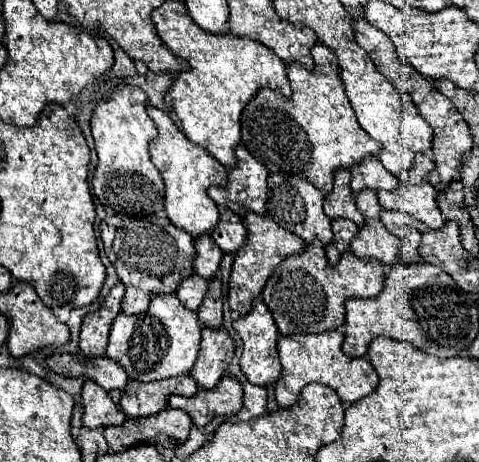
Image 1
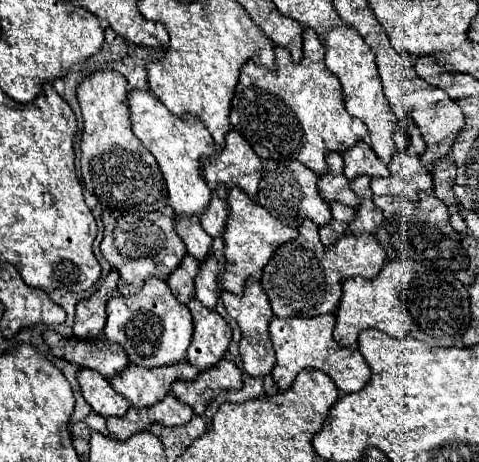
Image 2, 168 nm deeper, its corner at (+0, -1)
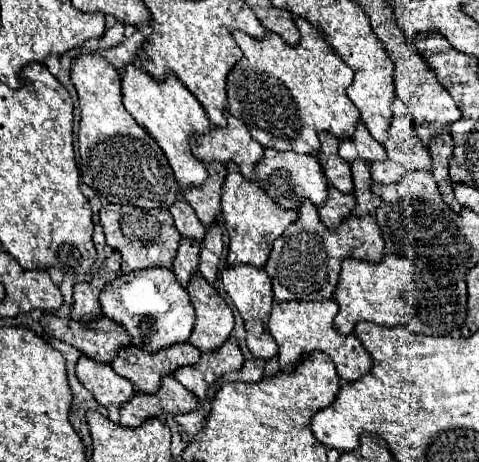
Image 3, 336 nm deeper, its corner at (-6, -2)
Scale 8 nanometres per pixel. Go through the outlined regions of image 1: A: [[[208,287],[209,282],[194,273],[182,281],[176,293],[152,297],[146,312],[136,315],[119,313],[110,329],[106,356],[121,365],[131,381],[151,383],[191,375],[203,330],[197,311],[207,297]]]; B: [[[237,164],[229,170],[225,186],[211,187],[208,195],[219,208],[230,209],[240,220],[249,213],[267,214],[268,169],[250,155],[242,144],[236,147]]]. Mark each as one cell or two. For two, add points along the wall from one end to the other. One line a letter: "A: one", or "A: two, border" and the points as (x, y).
A: two, border (175, 293), (175, 296), (184, 307), (196, 312)
B: one

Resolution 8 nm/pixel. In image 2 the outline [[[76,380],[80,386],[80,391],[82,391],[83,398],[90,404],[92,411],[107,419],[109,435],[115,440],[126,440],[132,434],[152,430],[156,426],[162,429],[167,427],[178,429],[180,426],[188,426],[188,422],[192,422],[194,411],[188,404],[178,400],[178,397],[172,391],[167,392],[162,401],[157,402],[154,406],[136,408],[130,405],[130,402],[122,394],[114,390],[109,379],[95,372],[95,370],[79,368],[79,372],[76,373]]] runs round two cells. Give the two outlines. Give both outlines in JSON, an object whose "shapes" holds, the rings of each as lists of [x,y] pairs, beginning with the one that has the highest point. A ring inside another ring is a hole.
{"shapes":[[[[79,368],[76,380],[82,396],[90,404],[93,412],[103,418],[123,416],[130,408],[130,402],[114,390],[109,379],[90,368]]],[[[172,391],[167,392],[162,401],[149,408],[136,408],[130,405],[123,416],[111,416],[107,418],[107,429],[111,438],[126,440],[132,434],[152,428],[167,428],[188,426],[192,422],[194,411],[188,404],[178,400]]]]}

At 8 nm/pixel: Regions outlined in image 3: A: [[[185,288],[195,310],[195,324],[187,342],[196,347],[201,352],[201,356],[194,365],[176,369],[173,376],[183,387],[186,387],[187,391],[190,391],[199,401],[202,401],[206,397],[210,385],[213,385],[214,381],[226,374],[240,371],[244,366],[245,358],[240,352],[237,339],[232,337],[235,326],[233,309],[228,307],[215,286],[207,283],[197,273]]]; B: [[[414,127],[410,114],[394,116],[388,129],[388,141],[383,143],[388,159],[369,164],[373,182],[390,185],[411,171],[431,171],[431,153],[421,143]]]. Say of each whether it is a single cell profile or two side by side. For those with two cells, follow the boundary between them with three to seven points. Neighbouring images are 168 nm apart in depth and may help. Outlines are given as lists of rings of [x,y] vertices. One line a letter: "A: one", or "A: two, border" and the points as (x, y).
A: two, border (232, 337), (228, 338), (217, 349), (201, 354)
B: one

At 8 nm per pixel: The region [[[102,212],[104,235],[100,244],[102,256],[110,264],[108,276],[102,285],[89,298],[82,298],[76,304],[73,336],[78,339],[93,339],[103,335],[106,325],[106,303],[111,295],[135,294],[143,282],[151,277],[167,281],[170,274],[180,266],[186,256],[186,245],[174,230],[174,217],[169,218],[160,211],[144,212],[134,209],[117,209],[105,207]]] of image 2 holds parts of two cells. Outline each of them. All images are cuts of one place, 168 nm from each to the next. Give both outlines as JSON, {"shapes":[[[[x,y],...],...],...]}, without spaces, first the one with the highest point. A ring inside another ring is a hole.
{"shapes":[[[[105,207],[102,212],[104,235],[100,244],[102,256],[111,269],[120,275],[117,293],[135,294],[143,282],[151,277],[167,281],[170,274],[180,266],[186,256],[186,245],[174,230],[174,217],[169,218],[160,211],[144,212],[134,209],[117,209]]],[[[110,269],[102,285],[89,298],[82,298],[76,304],[73,336],[78,339],[93,339],[103,335],[106,325],[106,303],[117,293],[120,279],[117,270]]]]}

